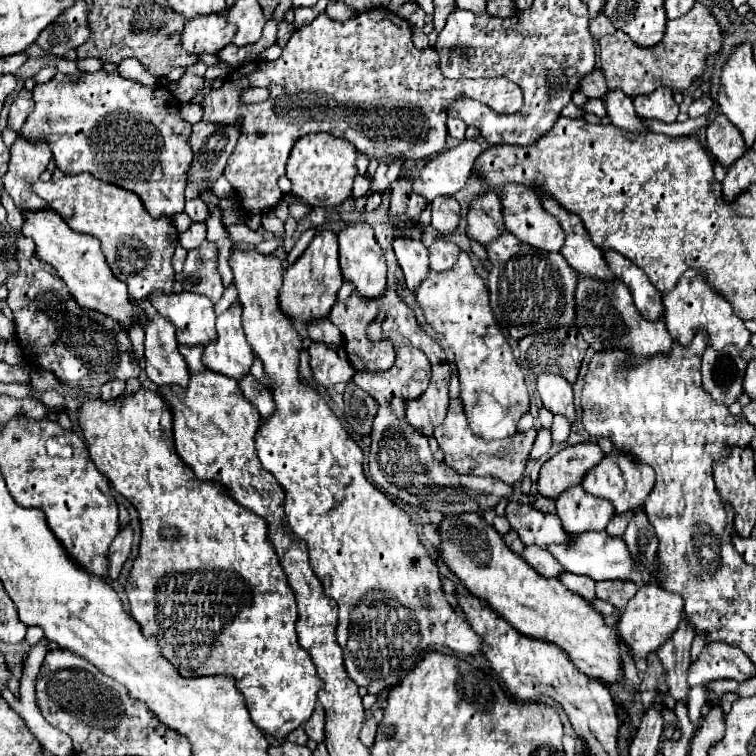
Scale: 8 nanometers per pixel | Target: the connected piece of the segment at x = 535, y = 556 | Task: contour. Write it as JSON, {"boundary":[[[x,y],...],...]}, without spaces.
{"boundary":[[[524,548],[522,558],[544,578],[558,578],[562,574],[562,566],[558,564],[558,560],[554,560],[554,556],[544,550],[544,548]]]}

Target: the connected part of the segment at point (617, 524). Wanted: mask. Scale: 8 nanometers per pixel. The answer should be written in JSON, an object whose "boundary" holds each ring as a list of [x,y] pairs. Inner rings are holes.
{"boundary":[[[622,512],[622,514],[614,514],[614,518],[610,520],[610,524],[606,526],[606,532],[610,536],[622,536],[622,532],[626,530],[626,524],[630,522],[630,516],[634,516],[634,512]]]}

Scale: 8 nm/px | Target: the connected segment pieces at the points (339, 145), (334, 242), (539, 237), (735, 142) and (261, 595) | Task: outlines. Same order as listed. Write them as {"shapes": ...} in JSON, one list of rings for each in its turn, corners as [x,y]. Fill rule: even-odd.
{"shapes":[[[[306,134],[292,148],[286,176],[292,182],[292,194],[300,196],[308,206],[332,208],[342,204],[352,196],[352,182],[356,170],[356,148],[346,138],[336,138],[332,134]]],[[[320,230],[310,246],[304,250],[304,254],[286,270],[284,276],[284,286],[280,290],[280,306],[282,310],[296,318],[296,320],[314,320],[314,318],[324,318],[330,314],[330,308],[336,304],[336,294],[342,286],[342,274],[340,274],[340,264],[338,264],[338,238],[336,232],[332,230]]],[[[510,182],[510,184],[502,186],[498,196],[500,196],[500,202],[502,202],[502,216],[504,216],[504,226],[506,226],[508,232],[518,236],[518,240],[522,240],[522,242],[526,242],[534,248],[540,248],[540,250],[558,252],[562,248],[564,232],[562,232],[558,220],[542,208],[540,198],[534,190],[526,188],[524,184]]],[[[724,114],[714,116],[712,122],[708,124],[706,146],[724,168],[738,160],[738,156],[742,156],[742,152],[746,150],[742,132],[738,132],[738,128]]],[[[138,390],[136,394],[130,394],[130,396],[124,394],[124,396],[120,396],[118,400],[112,400],[112,402],[88,400],[80,408],[80,426],[84,430],[84,436],[86,436],[86,442],[88,442],[88,450],[90,450],[90,458],[94,460],[96,468],[102,470],[104,476],[108,476],[112,486],[122,496],[126,496],[136,506],[136,510],[140,514],[140,522],[142,522],[140,552],[138,552],[138,558],[134,560],[130,578],[126,580],[126,594],[128,594],[128,602],[130,602],[130,614],[134,616],[134,620],[138,620],[138,624],[142,626],[142,632],[146,632],[148,636],[156,636],[158,638],[162,654],[166,656],[166,660],[170,660],[176,666],[176,670],[182,676],[202,676],[202,674],[234,676],[236,678],[236,686],[240,688],[240,692],[246,698],[246,706],[248,706],[248,712],[250,712],[254,724],[260,730],[264,730],[266,734],[270,734],[274,738],[286,738],[286,734],[290,734],[292,730],[304,726],[306,720],[314,712],[316,694],[322,688],[322,680],[318,680],[318,674],[314,670],[314,664],[312,664],[308,652],[302,650],[302,646],[298,642],[298,636],[296,636],[298,612],[296,612],[294,592],[286,584],[286,576],[284,576],[284,572],[280,568],[280,562],[278,562],[278,556],[274,552],[274,546],[268,540],[268,524],[260,516],[256,516],[254,512],[250,512],[248,508],[238,504],[232,498],[228,488],[224,488],[218,482],[198,480],[194,476],[194,472],[190,470],[190,466],[184,464],[184,460],[178,456],[174,448],[170,408],[168,408],[166,400],[160,394],[150,392],[150,390]]]]}

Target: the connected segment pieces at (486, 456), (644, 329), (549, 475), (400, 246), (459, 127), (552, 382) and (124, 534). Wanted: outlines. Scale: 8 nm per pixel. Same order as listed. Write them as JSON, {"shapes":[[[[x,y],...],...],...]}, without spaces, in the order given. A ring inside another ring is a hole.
{"shapes":[[[[450,400],[448,416],[446,416],[442,426],[434,428],[434,438],[438,440],[438,446],[446,454],[444,462],[450,468],[454,468],[456,472],[466,472],[466,474],[476,474],[476,476],[490,474],[494,478],[504,480],[506,484],[516,484],[524,476],[524,470],[526,470],[526,464],[528,464],[528,454],[530,454],[532,444],[536,440],[536,428],[532,428],[528,432],[518,432],[516,436],[510,436],[506,440],[486,442],[480,436],[474,436],[470,432],[470,426],[466,422],[460,400]]],[[[578,274],[576,284],[576,328],[582,332],[582,338],[596,350],[610,350],[610,348],[626,348],[634,354],[632,364],[638,364],[644,356],[652,356],[658,352],[670,352],[672,336],[668,334],[664,322],[650,322],[646,320],[634,306],[630,290],[626,284],[616,278],[610,282],[594,280],[592,276]]],[[[580,442],[566,446],[554,454],[540,470],[538,492],[548,498],[558,498],[570,486],[582,482],[584,474],[604,458],[596,442]]],[[[396,236],[392,246],[398,264],[406,276],[406,286],[414,292],[414,288],[426,278],[426,272],[430,272],[428,250],[422,244],[422,240],[414,240],[410,236]]],[[[448,118],[448,134],[450,134],[452,138],[462,140],[462,138],[464,138],[464,132],[466,132],[466,124],[464,124],[462,120],[458,120],[458,118]]],[[[540,374],[538,376],[538,392],[542,398],[542,404],[554,412],[554,414],[564,414],[570,422],[576,416],[574,408],[574,390],[566,378],[556,376],[556,374]]],[[[128,524],[128,526],[120,528],[120,532],[114,538],[114,542],[110,546],[110,552],[108,552],[108,560],[110,560],[110,580],[116,580],[118,578],[120,570],[122,570],[122,564],[124,564],[124,560],[130,554],[132,542],[134,542],[134,530]]]]}

